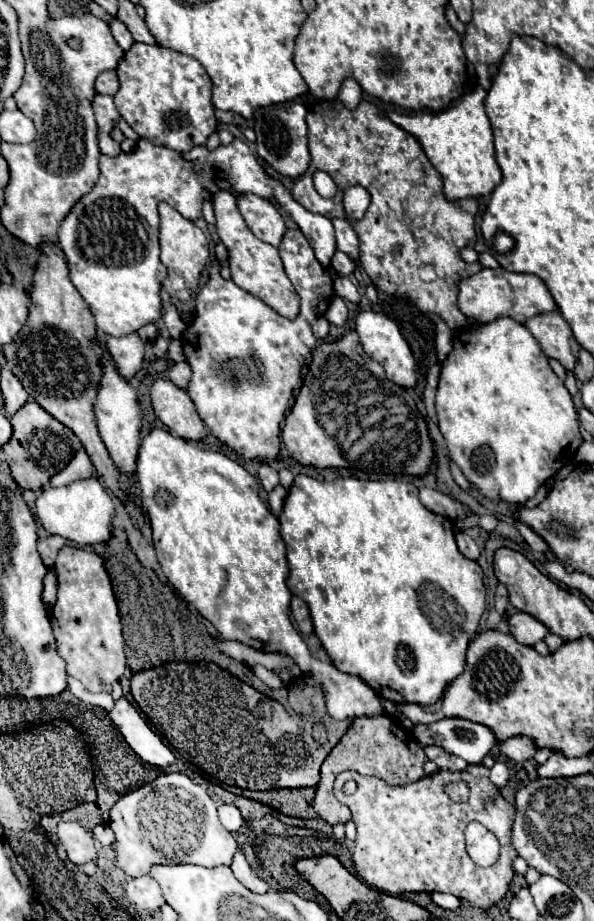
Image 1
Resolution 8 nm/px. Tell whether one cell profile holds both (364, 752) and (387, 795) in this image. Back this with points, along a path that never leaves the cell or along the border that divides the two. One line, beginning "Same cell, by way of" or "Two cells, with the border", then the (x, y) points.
Two cells, with the border (335, 782), (337, 776), (347, 770), (376, 776), (381, 778), (381, 780), (385, 780), (391, 786), (405, 785), (423, 778)

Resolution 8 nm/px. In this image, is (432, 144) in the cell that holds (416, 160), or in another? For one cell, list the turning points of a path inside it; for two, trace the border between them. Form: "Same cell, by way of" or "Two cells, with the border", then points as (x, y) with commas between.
Two cells, with the border (397, 124), (397, 126), (403, 128), (405, 132), (409, 132), (411, 136), (415, 136), (419, 141), (429, 162), (431, 162), (442, 178), (443, 190)

